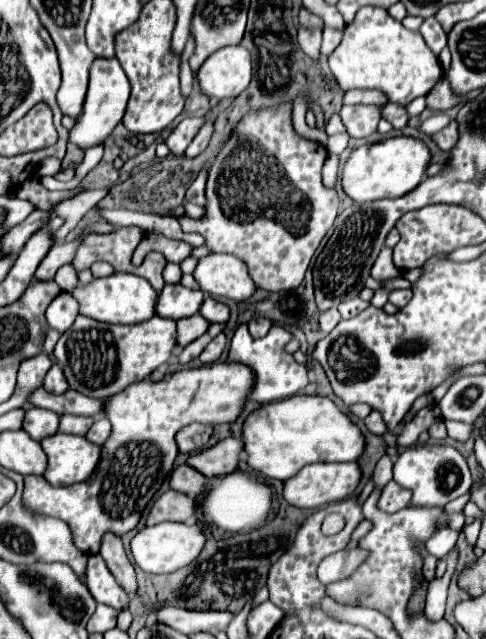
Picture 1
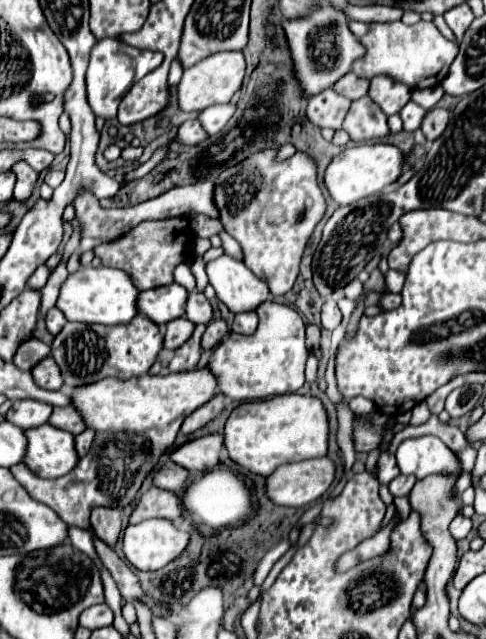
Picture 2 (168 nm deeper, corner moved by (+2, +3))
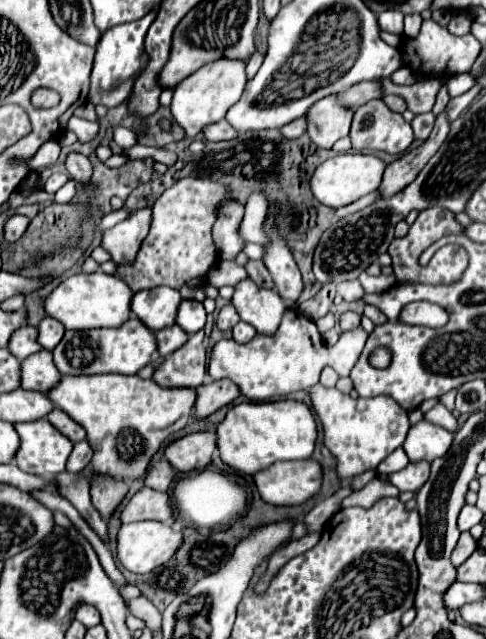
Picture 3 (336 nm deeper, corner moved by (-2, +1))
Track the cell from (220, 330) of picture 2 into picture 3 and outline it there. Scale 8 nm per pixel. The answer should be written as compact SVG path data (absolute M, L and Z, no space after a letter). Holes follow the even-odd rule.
M226 305L226 307L220 311L218 319L216 319L216 327L218 327L220 331L228 331L228 329L232 329L238 321L240 321L240 317L238 317L236 309L234 309L232 305Z

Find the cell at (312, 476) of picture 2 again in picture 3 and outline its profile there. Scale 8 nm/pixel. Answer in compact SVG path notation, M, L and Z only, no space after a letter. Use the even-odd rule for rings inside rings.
M316 459L276 461L276 465L254 475L260 497L270 505L302 505L312 499L322 487L322 467Z

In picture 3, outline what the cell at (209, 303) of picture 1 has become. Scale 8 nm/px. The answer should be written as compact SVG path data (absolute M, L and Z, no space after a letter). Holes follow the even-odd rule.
M194 299L182 301L180 309L178 309L178 315L176 315L176 323L188 335L204 329L204 325L206 325L206 309L204 309L204 305L200 301L194 301Z

